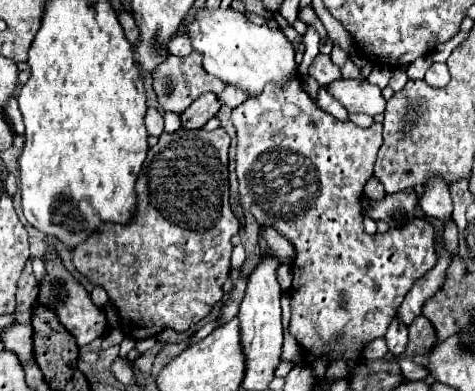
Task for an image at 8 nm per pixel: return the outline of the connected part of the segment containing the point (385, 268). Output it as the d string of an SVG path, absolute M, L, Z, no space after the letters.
M295 74L295 78L291 78L291 82L287 82L287 86L265 86L255 98L245 100L241 106L237 106L231 114L233 126L237 130L237 178L239 178L239 198L241 198L241 206L255 216L255 220L261 226L271 226L275 228L281 236L285 236L297 250L297 256L293 260L293 286L291 286L291 322L289 322L289 330L291 334L297 338L297 342L301 344L301 348L305 352L311 352L315 356L321 356L323 352L327 354L339 340L339 362L351 364L361 360L361 352L363 348L373 342L375 338L383 338L387 332L387 326L391 324L391 318L395 316L399 304L403 302L405 294L411 290L411 286L423 278L437 262L437 256L433 252L433 226L425 220L411 220L407 222L407 226L399 226L399 228L389 228L385 234L375 234L369 236L363 230L363 206L361 206L361 198L363 198L363 186L365 182L373 176L373 166L375 166L375 158L377 158L377 150L381 146L381 124L373 122L369 128L359 128L353 122L339 122L333 116L325 114L323 110L319 110L313 100L309 98L309 94L303 90L301 86L301 78L299 74Z

